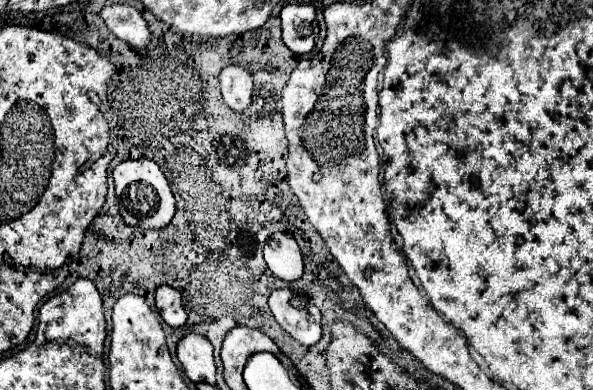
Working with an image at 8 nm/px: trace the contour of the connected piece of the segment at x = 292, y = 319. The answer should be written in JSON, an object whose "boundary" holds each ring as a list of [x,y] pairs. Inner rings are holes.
{"boundary":[[[286,286],[274,290],[268,304],[278,324],[300,344],[314,346],[322,338],[322,314],[304,294]]]}

